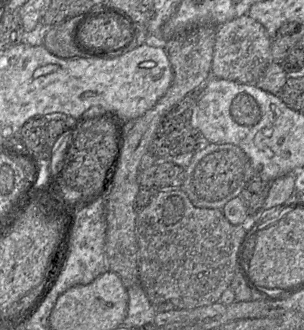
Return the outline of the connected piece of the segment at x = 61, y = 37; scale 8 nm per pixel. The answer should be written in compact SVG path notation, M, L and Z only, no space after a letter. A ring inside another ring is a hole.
M74 16L51 27L45 35L43 45L51 53L61 58L77 58L84 55L72 41L72 33L78 18L79 16Z

